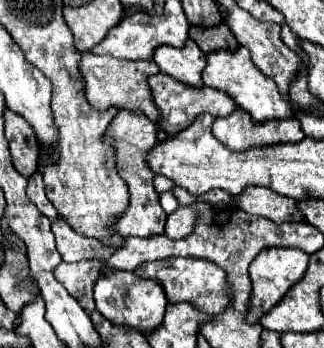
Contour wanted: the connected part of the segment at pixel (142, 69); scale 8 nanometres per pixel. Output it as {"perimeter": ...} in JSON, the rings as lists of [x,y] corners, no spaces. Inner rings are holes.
{"perimeter":[[[81,52],[79,72],[83,76],[85,96],[89,104],[99,112],[105,112],[107,108],[115,106],[119,110],[131,110],[131,112],[141,110],[153,122],[159,120],[159,110],[155,110],[155,104],[151,102],[151,90],[147,86],[147,76],[159,72],[153,60],[117,60],[109,54]]]}

